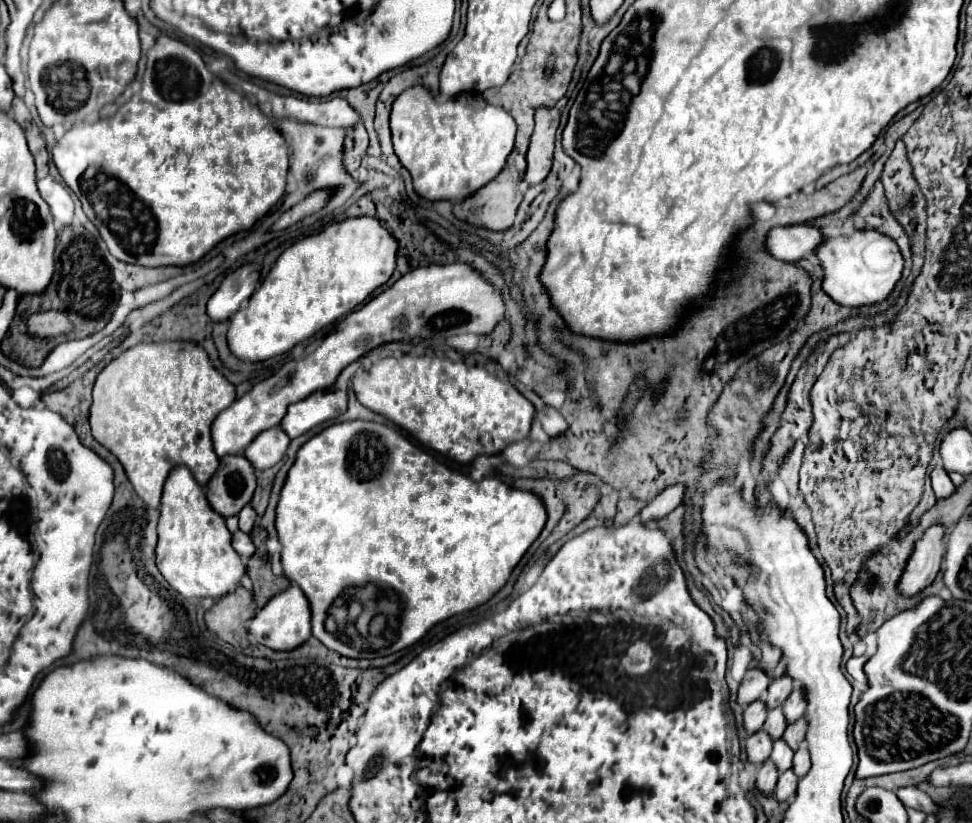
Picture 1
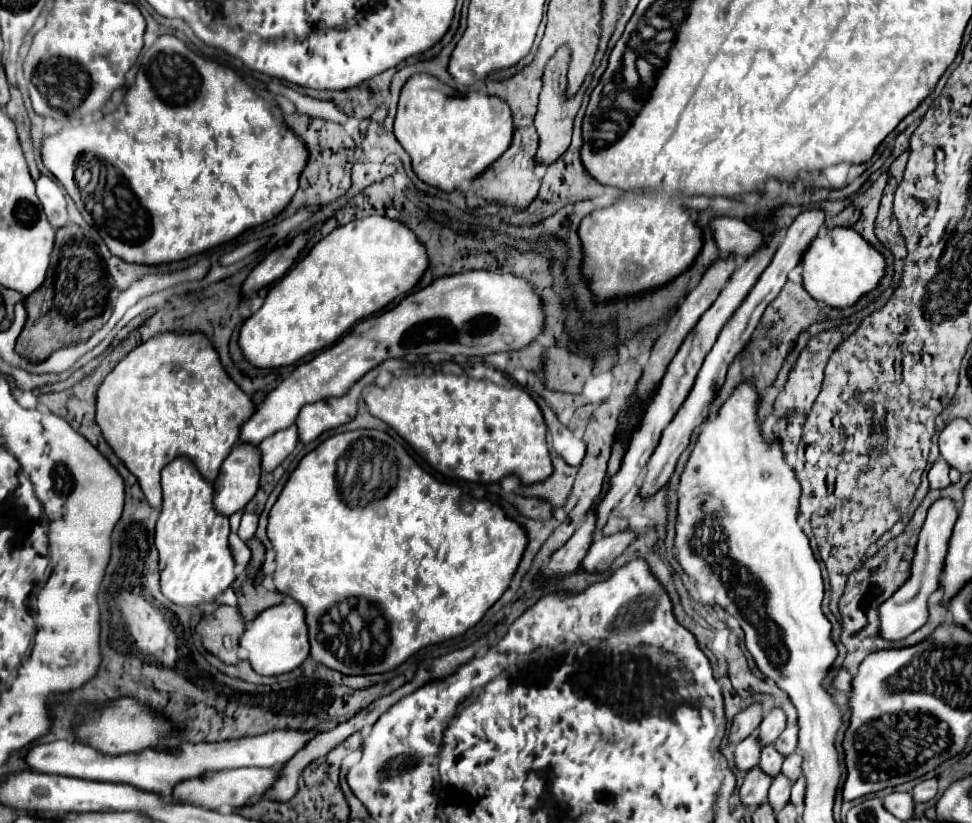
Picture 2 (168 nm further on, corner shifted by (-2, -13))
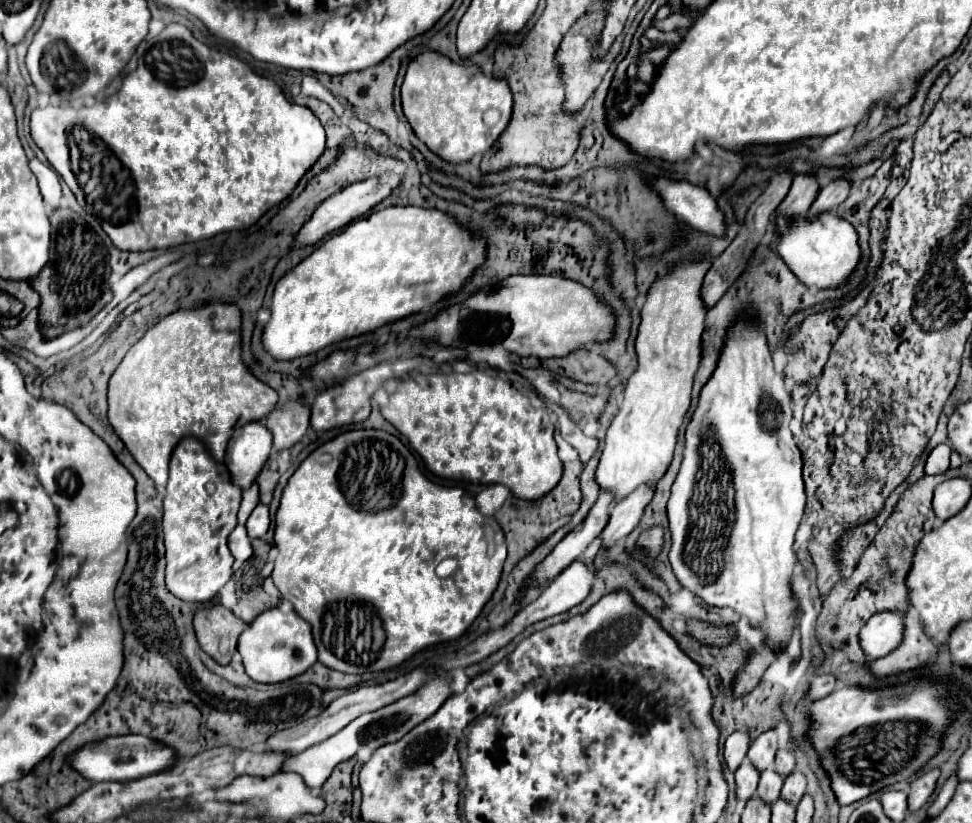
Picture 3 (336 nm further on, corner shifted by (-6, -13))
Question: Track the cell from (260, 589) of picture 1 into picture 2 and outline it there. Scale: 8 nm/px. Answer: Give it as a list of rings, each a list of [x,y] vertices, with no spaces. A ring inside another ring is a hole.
[[[257,538],[249,540],[249,546],[253,550],[253,560],[249,562],[247,570],[243,574],[239,574],[239,578],[233,584],[233,590],[239,596],[239,610],[241,610],[241,616],[243,616],[245,622],[255,620],[265,608],[275,606],[275,604],[283,602],[283,598],[285,598],[281,592],[265,590],[263,584],[253,578],[261,570],[265,548]]]

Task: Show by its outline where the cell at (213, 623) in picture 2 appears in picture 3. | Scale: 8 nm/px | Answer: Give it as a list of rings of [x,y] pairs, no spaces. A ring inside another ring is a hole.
[[[221,604],[199,610],[193,618],[197,642],[205,654],[209,654],[219,664],[229,664],[239,634],[245,630],[245,624]]]

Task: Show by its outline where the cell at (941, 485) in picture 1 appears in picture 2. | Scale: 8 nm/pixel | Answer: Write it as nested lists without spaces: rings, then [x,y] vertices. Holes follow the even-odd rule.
[[[939,458],[933,468],[929,470],[929,484],[931,484],[931,490],[943,490],[947,488],[951,482],[949,482],[949,464]]]

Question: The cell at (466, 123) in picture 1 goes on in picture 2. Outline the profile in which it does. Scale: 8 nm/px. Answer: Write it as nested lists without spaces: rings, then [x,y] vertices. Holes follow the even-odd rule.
[[[415,74],[401,90],[395,130],[393,130],[397,142],[411,156],[411,166],[417,178],[427,186],[433,186],[443,192],[459,190],[463,182],[477,178],[477,174],[483,174],[511,146],[513,140],[511,110],[501,98],[491,98],[481,92],[467,92],[471,94],[467,98],[451,98],[449,94],[457,94],[457,92],[429,74]]]

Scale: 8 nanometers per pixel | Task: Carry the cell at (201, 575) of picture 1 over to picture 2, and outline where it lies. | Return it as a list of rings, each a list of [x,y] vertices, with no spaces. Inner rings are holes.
[[[177,458],[177,462],[165,466],[163,478],[163,510],[155,528],[155,546],[159,550],[159,572],[161,572],[161,592],[179,606],[197,606],[205,602],[215,602],[235,582],[235,562],[229,550],[229,518],[217,516],[213,510],[213,486],[193,470],[187,458]]]

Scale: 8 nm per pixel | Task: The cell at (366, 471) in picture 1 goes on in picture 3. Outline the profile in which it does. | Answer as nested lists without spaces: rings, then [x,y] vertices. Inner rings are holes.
[[[349,430],[349,432],[343,432],[343,434],[339,434],[339,436],[335,436],[333,440],[329,440],[329,442],[325,442],[323,446],[319,446],[317,450],[313,450],[303,462],[301,462],[301,466],[295,470],[295,474],[289,478],[289,482],[287,482],[287,486],[285,486],[285,490],[283,490],[283,498],[281,498],[281,506],[279,506],[279,510],[277,510],[277,516],[275,516],[275,546],[279,548],[279,556],[277,556],[277,560],[275,560],[275,568],[273,568],[273,574],[271,574],[271,578],[273,578],[273,582],[275,582],[275,586],[277,586],[277,590],[281,592],[281,596],[285,598],[285,600],[289,600],[291,604],[293,604],[293,610],[301,616],[301,618],[305,618],[309,624],[311,624],[311,628],[313,628],[313,638],[315,638],[315,646],[317,646],[317,650],[319,650],[319,662],[321,664],[325,664],[325,666],[329,666],[329,668],[333,668],[333,670],[337,670],[337,672],[345,672],[345,674],[365,674],[365,672],[379,672],[379,670],[387,670],[387,668],[395,668],[395,666],[399,666],[401,662],[405,662],[405,660],[409,660],[413,654],[417,654],[419,650],[423,650],[423,648],[427,648],[427,646],[433,646],[433,644],[439,644],[439,642],[447,642],[447,640],[457,640],[467,628],[469,628],[469,624],[477,618],[477,614],[481,612],[481,608],[485,606],[485,602],[491,598],[491,594],[493,594],[493,590],[497,588],[497,582],[499,582],[499,576],[501,576],[501,570],[503,570],[503,562],[505,562],[505,556],[507,556],[507,546],[505,546],[505,540],[503,540],[503,530],[499,528],[499,524],[495,522],[495,520],[489,520],[489,518],[485,518],[483,514],[473,514],[473,496],[469,494],[469,492],[465,492],[460,486],[439,486],[439,484],[435,484],[435,482],[431,482],[431,480],[427,480],[427,476],[419,470],[419,466],[417,466],[417,460],[415,460],[415,456],[413,456],[413,452],[397,438],[397,436],[393,436],[393,434],[389,434],[389,432],[383,432],[383,430]],[[445,558],[457,558],[459,560],[459,574],[457,576],[453,576],[451,580],[447,578],[447,580],[441,580],[437,574],[435,574],[435,566],[441,562],[441,560],[445,560]],[[361,604],[367,604],[367,606],[373,606],[375,610],[377,610],[377,616],[379,616],[379,620],[381,620],[381,626],[383,626],[383,632],[385,632],[385,642],[383,642],[383,646],[381,646],[381,650],[379,650],[379,654],[375,656],[375,660],[365,660],[365,658],[359,658],[359,656],[369,656],[369,652],[357,652],[355,650],[355,640],[359,638],[359,636],[355,636],[355,626],[359,626],[361,624]]]

